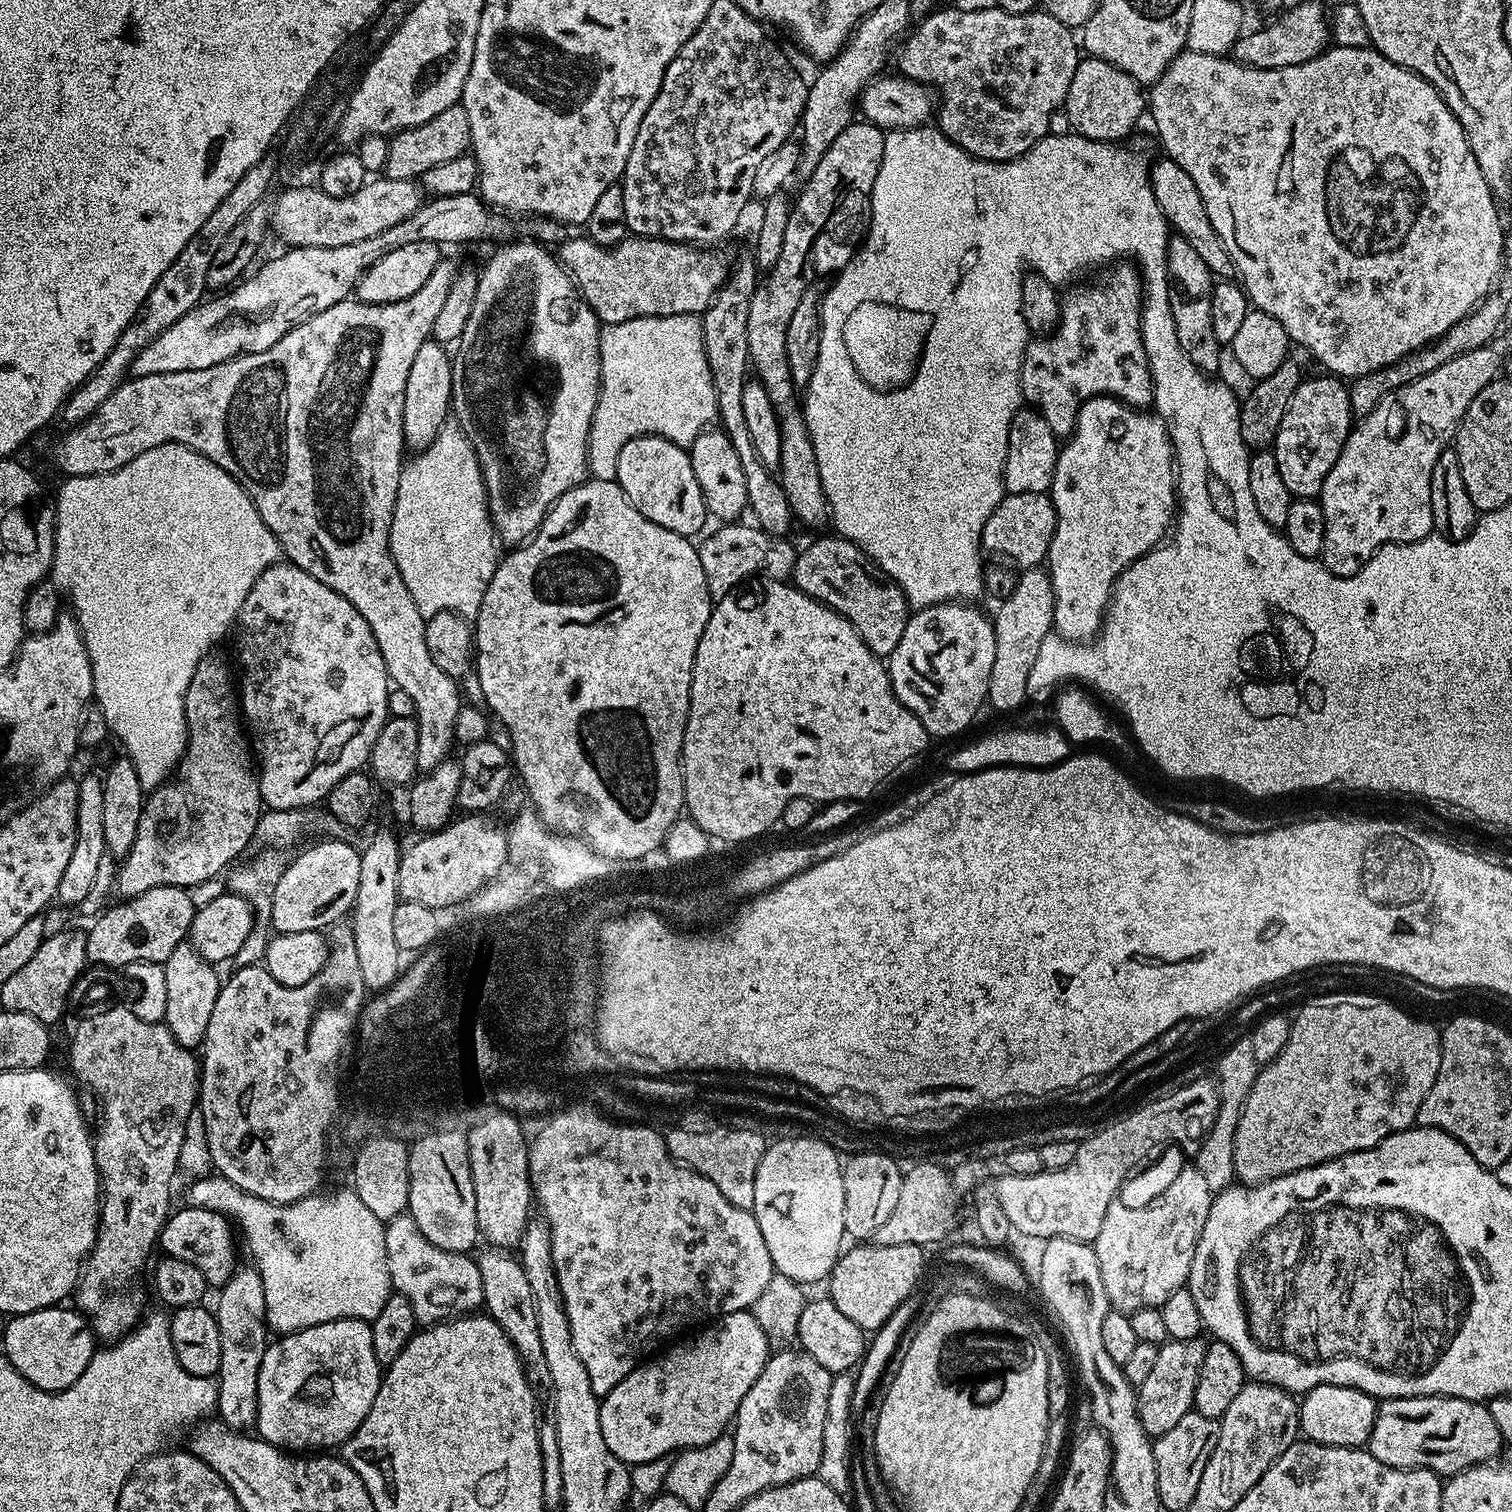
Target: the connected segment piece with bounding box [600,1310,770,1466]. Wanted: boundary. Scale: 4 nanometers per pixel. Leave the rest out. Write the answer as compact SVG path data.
M751 1311L731 1312L713 1319L700 1330L697 1336L674 1345L669 1352L661 1351L652 1358L657 1360L649 1359L641 1363L639 1368L622 1378L622 1382L618 1382L618 1386L614 1386L610 1394L602 1397L602 1438L606 1438L606 1446L610 1446L612 1453L623 1464L633 1466L650 1462L663 1455L676 1454L686 1448L697 1448L706 1446L706 1442L714 1442L714 1438L729 1431L742 1398L746 1398L746 1390L750 1390L750 1386L758 1382L758 1374L762 1374L770 1355L770 1341Z

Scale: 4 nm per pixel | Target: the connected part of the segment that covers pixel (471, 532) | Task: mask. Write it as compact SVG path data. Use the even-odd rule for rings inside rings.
M456 426L444 427L428 448L413 456L400 474L388 548L414 606L425 618L439 612L474 618L498 563L498 537L488 513L478 458Z

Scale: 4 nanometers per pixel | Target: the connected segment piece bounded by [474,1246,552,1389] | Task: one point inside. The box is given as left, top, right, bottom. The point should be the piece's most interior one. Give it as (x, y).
(508, 1299)

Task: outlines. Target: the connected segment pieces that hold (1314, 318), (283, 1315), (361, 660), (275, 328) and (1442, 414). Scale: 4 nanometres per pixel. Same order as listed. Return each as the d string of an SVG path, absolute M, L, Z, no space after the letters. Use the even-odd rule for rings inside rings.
M1332 46L1313 60L1281 68L1251 68L1227 55L1215 56L1185 50L1174 58L1174 62L1170 62L1162 78L1151 85L1150 116L1151 112L1156 132L1160 135L1160 144L1164 147L1163 155L1182 166L1182 170L1194 178L1194 186L1198 186L1198 194L1202 194L1202 206L1206 206L1206 214L1210 217L1210 226L1214 226L1218 238L1232 259L1235 275L1240 275L1239 283L1248 295L1251 307L1255 311L1270 314L1270 318L1278 318L1289 341L1293 345L1301 344L1324 367L1321 369L1327 369L1337 378L1366 376L1433 344L1492 291L1501 275L1506 228L1505 225L1500 225L1500 212L1496 209L1497 197L1492 195L1486 178L1482 178L1482 174L1476 171L1478 158L1474 158L1474 150L1470 150L1470 142L1458 118L1450 111L1433 84L1411 68L1390 62L1390 58L1373 47ZM1338 86L1346 86L1346 92L1364 92L1364 110L1348 112L1348 108L1330 106L1338 104L1338 100L1332 98L1340 92ZM1334 116L1336 122L1342 122L1342 116L1348 116L1348 120L1354 122L1336 124L1334 130Z
M213 1174L210 1176L201 1176L193 1179L192 1184L188 1188L188 1200L186 1200L189 1208L209 1208L215 1212L221 1212L223 1216L231 1218L244 1231L244 1240L248 1243L248 1248L252 1251L254 1267L260 1273L262 1278L262 1286L266 1294L266 1314L264 1315L264 1323L269 1329L276 1334L287 1334L289 1332L301 1332L304 1328L313 1328L319 1324L325 1324L331 1320L373 1320L382 1310L382 1306L386 1306L389 1296L393 1295L392 1279L390 1278L390 1270L388 1269L388 1255L386 1254L386 1238L384 1237L385 1221L379 1220L378 1217L362 1203L362 1198L358 1198L355 1188L345 1186L337 1192L332 1192L329 1196L325 1194L313 1194L299 1200L293 1204L275 1204L274 1202L266 1202L262 1198L258 1198L254 1194L246 1194L238 1186L234 1186L234 1182L230 1182L222 1175Z
M287 562L271 564L265 572L250 586L250 594L246 594L246 602L242 602L242 610L238 610L234 625L236 636L236 656L240 659L238 668L238 703L242 709L242 720L250 737L250 748L258 761L258 779L260 781L260 798L269 809L290 811L291 808L311 808L319 805L346 778L346 774L359 772L369 763L369 756L375 739L389 719L388 693L390 681L386 662L382 662L382 654L378 650L378 642L374 642L374 634L370 626L366 626L366 618L354 610L354 606L330 586L322 586L318 578L306 574L298 566Z
M471 191L425 199L420 208L410 218L398 222L398 226L392 226L382 234L374 234L374 238L350 242L350 246L289 247L284 250L288 252L266 261L260 269L257 267L251 275L241 279L227 294L201 303L178 318L170 330L162 330L162 334L158 334L158 338L154 338L154 342L150 342L150 346L143 348L138 358L134 358L131 375L206 370L236 356L270 350L270 346L274 346L274 342L292 328L314 314L322 314L322 310L330 310L330 306L349 299L355 293L362 274L374 266L378 258L390 254L390 250L423 240L441 246L468 244L471 240L503 241L508 238L503 236L512 232L512 224L507 219L511 220L503 211L485 204L475 191Z
M1500 342L1484 344L1478 350L1462 354L1458 358L1446 362L1446 366L1438 366L1438 370L1430 370L1430 374L1426 374L1409 384L1404 384L1398 390L1386 394L1386 398L1382 398L1382 402L1378 402L1376 409L1368 416L1363 417L1355 425L1354 430L1348 436L1348 441L1344 444L1343 450L1338 454L1338 462L1334 462L1330 474L1326 474L1326 482L1322 486L1318 497L1320 509L1324 512L1324 517L1326 518L1322 563L1335 576L1353 576L1354 574L1358 574L1367 566L1371 556L1384 544L1409 544L1410 542L1418 542L1422 538L1433 535L1430 478L1434 474L1434 462L1438 462L1441 454L1455 441L1456 432L1460 429L1462 418L1466 414L1466 410L1470 410L1470 402L1474 402L1474 398L1478 398L1478 390L1482 390L1490 381L1497 379L1501 375L1505 355L1506 349L1500 345Z

